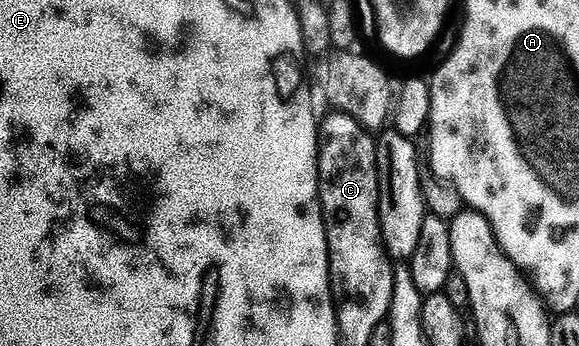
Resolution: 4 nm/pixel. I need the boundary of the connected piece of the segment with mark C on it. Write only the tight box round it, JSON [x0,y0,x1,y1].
[317,111,395,329]

